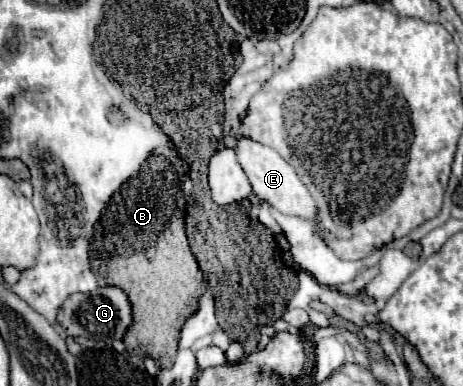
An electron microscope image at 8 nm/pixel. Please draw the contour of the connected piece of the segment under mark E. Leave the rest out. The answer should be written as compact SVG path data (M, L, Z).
M241 139L237 145L237 157L239 157L239 163L241 163L243 171L247 173L249 183L259 199L267 201L283 215L293 215L293 217L301 217L307 221L317 221L319 209L317 209L317 203L313 201L309 189L305 189L303 181L295 173L295 169L275 149L265 147L265 145L251 141L251 139Z

